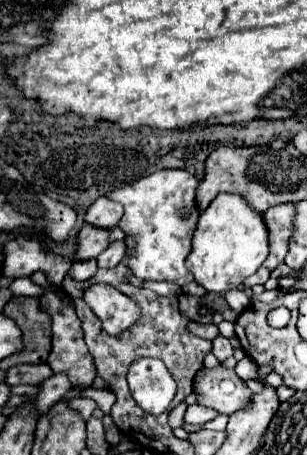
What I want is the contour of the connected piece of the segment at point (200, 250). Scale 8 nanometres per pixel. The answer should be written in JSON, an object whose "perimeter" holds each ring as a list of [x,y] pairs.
{"perimeter":[[[220,193],[198,219],[198,227],[192,237],[192,251],[186,257],[186,265],[190,273],[194,273],[198,285],[210,293],[222,295],[256,273],[266,257],[268,233],[262,215],[246,205],[240,195]]]}

